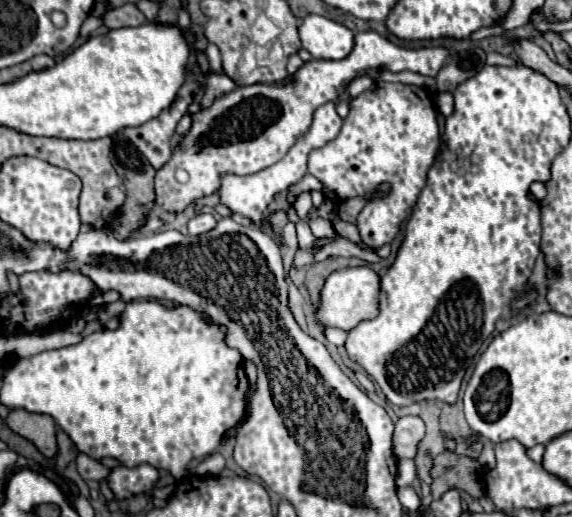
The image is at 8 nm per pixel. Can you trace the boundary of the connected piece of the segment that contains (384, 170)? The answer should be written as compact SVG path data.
M375 82L365 92L351 98L349 114L343 120L337 138L309 154L309 174L319 178L327 190L335 192L337 204L351 196L365 196L381 182L389 182L391 192L377 194L373 200L369 200L357 218L357 226L339 217L333 220L339 236L355 244L363 240L371 248L382 246L378 249L378 255L382 259L389 257L389 242L397 236L401 222L411 214L413 204L425 186L427 172L435 162L439 144L437 112L425 88L395 82Z

